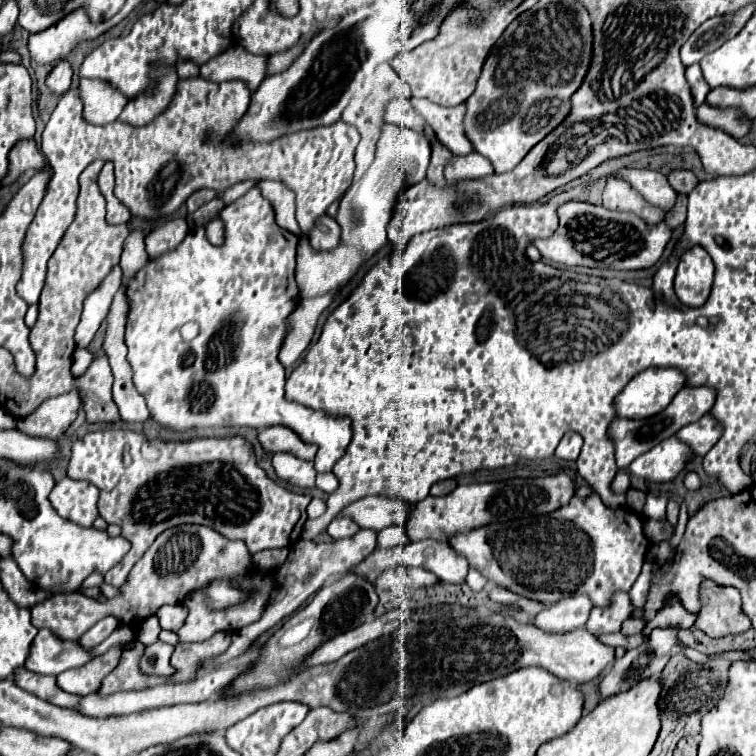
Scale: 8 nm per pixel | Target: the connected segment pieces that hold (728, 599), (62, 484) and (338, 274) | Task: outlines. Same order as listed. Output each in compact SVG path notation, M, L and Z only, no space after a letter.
M703 583L703 607L697 615L695 627L713 639L725 635L739 635L751 629L751 619L741 609L741 595L733 587L715 587Z
M61 479L55 483L49 501L55 509L55 513L71 523L77 523L81 527L91 527L97 513L97 487L87 483L87 481L71 481L71 479Z
M299 239L295 279L301 299L317 297L345 283L359 265L359 253L353 247L335 247L331 251L313 251L307 239Z

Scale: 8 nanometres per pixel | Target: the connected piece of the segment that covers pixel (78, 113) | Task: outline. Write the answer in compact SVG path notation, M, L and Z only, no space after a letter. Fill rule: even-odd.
M189 77L177 81L171 103L151 123L133 127L115 121L99 127L83 119L79 89L69 89L51 113L41 135L41 151L53 169L53 179L23 239L23 275L17 283L19 297L29 305L39 301L47 261L75 219L75 201L80 191L77 179L95 159L109 159L115 163L115 195L131 209L133 217L143 219L171 215L193 191L215 187L215 183L225 183L227 189L247 179L281 181L297 195L295 217L303 237L307 237L315 219L349 189L355 171L353 153L359 143L359 133L353 125L337 121L327 127L287 133L271 143L235 141L231 133L245 115L250 98L246 83L231 81L217 85L203 77Z

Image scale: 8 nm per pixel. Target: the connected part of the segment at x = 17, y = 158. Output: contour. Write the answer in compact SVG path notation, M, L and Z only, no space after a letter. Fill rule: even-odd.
M33 139L25 141L25 143L17 143L17 147L13 147L9 159L11 159L11 165L9 165L9 175L5 177L5 181L15 181L25 169L35 169L35 171L47 169L47 163Z

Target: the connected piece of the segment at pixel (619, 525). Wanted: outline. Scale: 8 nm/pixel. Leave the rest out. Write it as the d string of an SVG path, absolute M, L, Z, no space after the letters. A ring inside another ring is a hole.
M595 493L585 501L575 497L567 507L561 507L551 515L531 519L525 529L521 529L521 521L491 523L475 531L451 535L447 543L463 557L467 557L469 565L477 567L487 579L527 599L549 605L549 603L557 603L565 595L587 593L591 595L597 607L605 607L615 591L631 589L631 585L641 573L641 567L645 561L645 549L649 547L649 541L645 539L645 533L643 533L643 519L635 515L629 507L619 507L619 509L605 507L599 495Z

